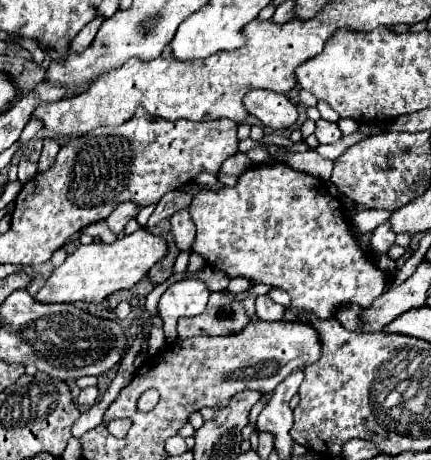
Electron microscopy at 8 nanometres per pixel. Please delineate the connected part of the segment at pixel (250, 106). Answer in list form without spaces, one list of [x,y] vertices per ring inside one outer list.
[[[249,91],[243,103],[251,115],[261,119],[261,123],[271,129],[289,129],[299,115],[297,107],[283,93],[275,91]]]

